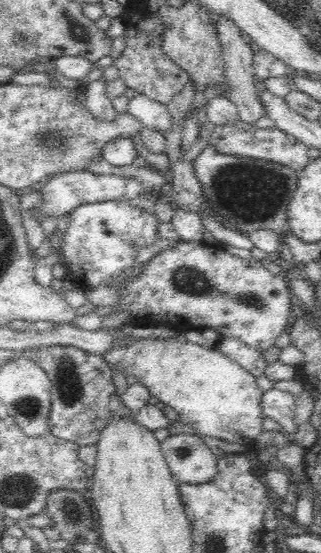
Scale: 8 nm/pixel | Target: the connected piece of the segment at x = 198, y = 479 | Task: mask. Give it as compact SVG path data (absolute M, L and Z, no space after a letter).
M196 434L171 435L161 443L161 452L178 485L211 483L217 475L218 457Z

